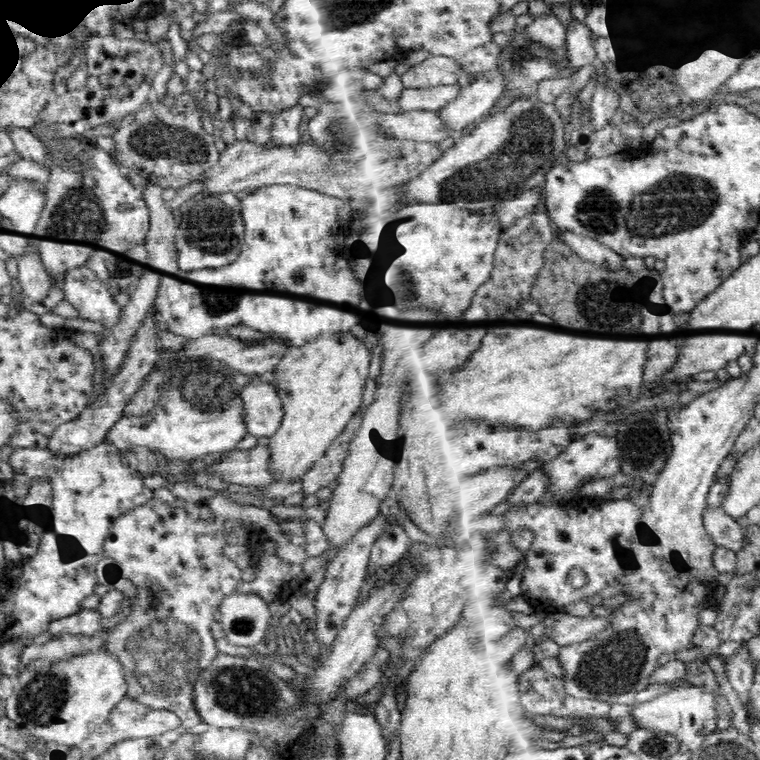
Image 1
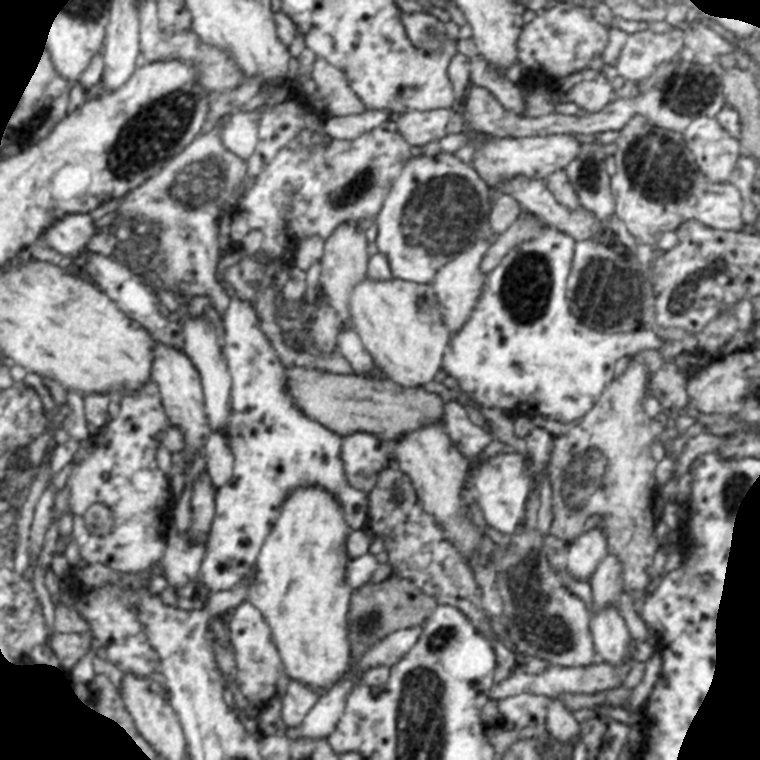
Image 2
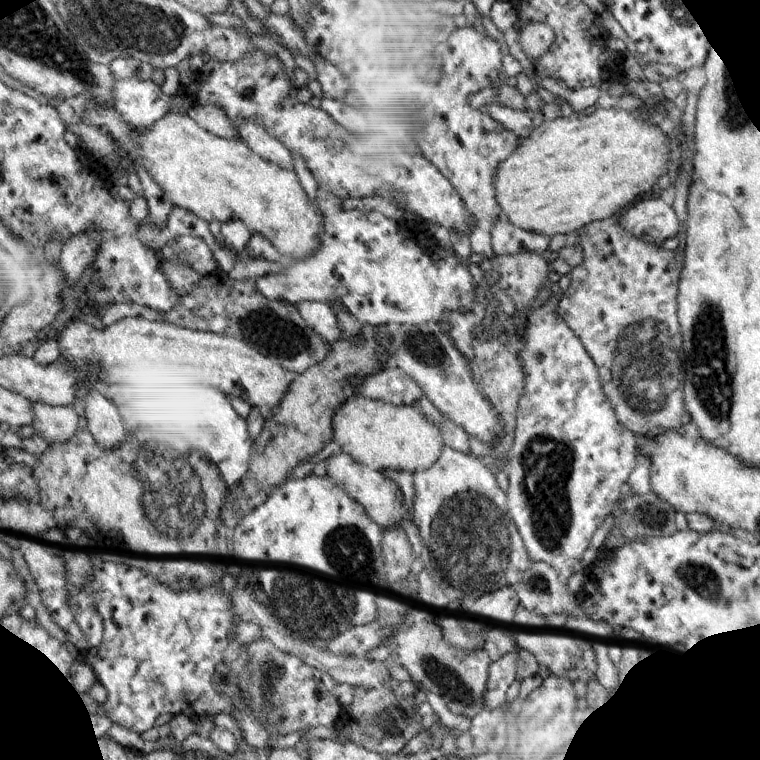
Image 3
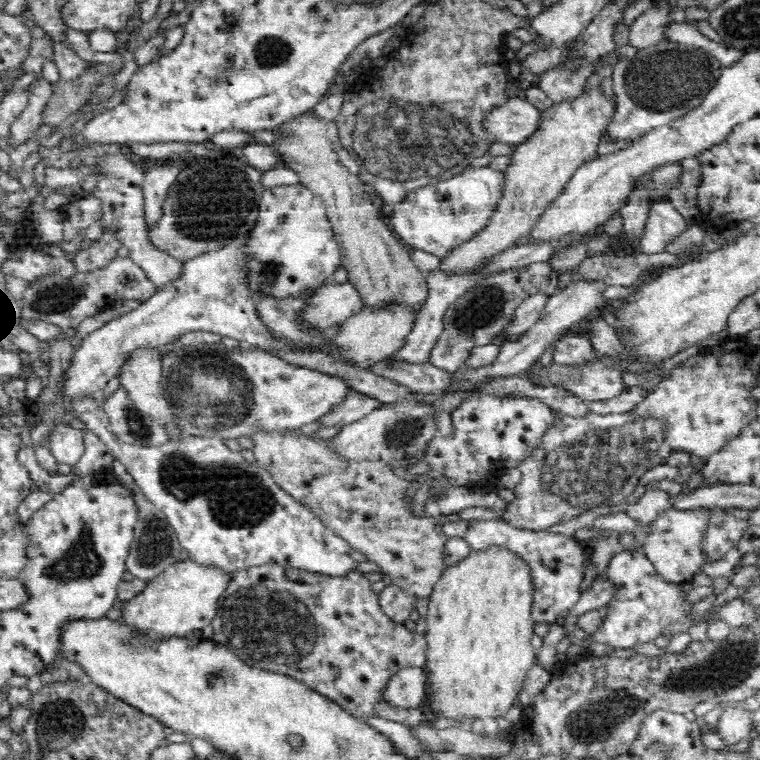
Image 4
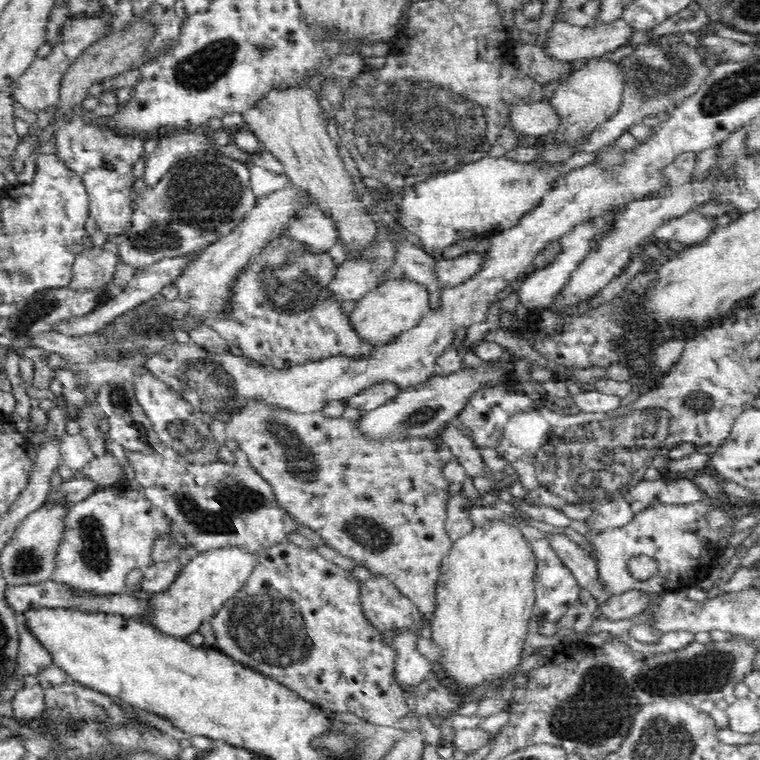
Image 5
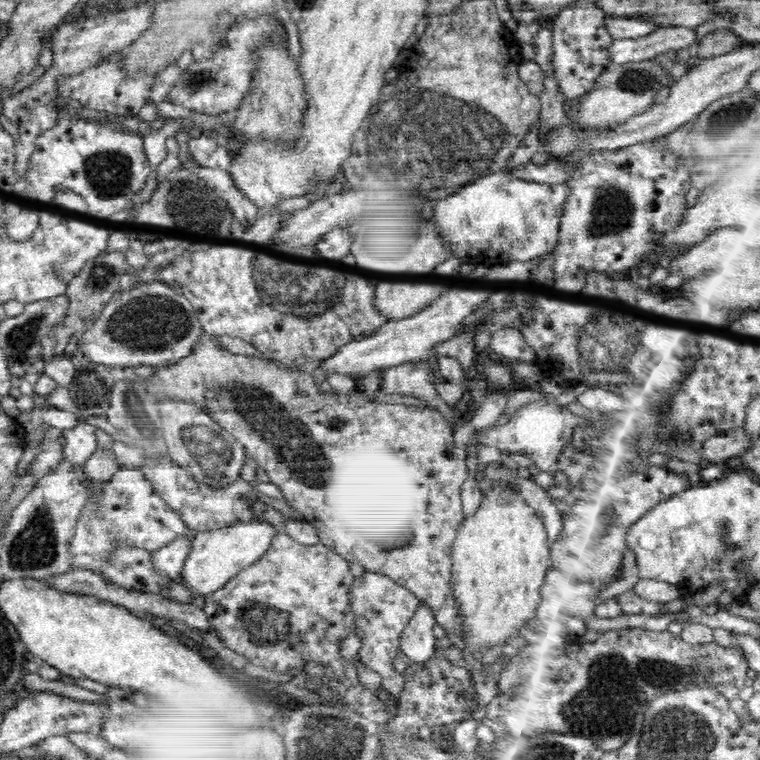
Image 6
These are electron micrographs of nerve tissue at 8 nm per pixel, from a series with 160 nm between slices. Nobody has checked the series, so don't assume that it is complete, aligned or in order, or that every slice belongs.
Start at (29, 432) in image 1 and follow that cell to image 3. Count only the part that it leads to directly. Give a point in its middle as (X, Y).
(545, 721)

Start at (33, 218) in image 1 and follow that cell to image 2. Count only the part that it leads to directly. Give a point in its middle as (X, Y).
(715, 153)

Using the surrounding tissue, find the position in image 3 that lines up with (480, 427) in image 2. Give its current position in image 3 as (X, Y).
(280, 444)

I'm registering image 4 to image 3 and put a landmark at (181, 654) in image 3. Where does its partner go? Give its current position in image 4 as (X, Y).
(225, 64)

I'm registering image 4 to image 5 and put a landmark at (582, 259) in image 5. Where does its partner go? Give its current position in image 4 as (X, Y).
(587, 264)

